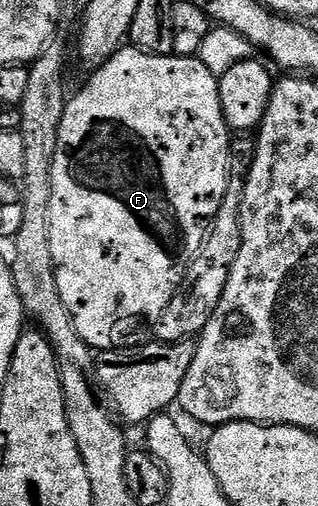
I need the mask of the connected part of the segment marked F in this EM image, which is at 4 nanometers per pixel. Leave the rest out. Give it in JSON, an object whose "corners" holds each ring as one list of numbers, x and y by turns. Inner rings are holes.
{"corners":[[125,45,110,60,106,60,106,64,102,64,97,70,91,71,87,75,88,83,81,88,80,91,73,93,68,99,64,115,62,116,62,124,58,128,58,152,54,152,54,172,52,173,52,195,50,196,50,256,54,256,54,264,56,265,56,283,58,284,58,292,62,296,62,304,66,304,66,308,70,312,70,316,74,320,74,328,78,332,78,336,82,336,82,340,86,340,86,344,91,346,93,351,102,350,122,350,126,346,137,345,140,333,149,326,155,327,159,323,160,317,164,315,164,309,170,304,170,300,176,295,176,291,184,285,188,272,188,265,192,263,196,253,200,251,200,245,204,243,208,237,208,227,212,224,218,208,224,205,224,197,230,185,230,131,228,121,224,118,222,110,222,100,220,99,220,79,213,74,212,68,205,62,201,62,199,57,181,58,175,53,171,54,148,54,145,50,137,50,135,46]]}

